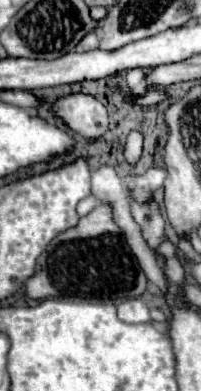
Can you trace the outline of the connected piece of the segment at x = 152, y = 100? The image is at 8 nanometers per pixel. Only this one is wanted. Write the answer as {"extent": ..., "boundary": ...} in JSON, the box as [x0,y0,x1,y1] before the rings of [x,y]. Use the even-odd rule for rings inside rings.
{"extent":[137,88,167,104],"boundary":[[[151,88],[151,90],[147,90],[147,92],[141,92],[141,94],[137,94],[137,104],[159,104],[161,100],[165,100],[167,98],[167,94],[165,94],[165,90],[161,90],[161,88]]]}

